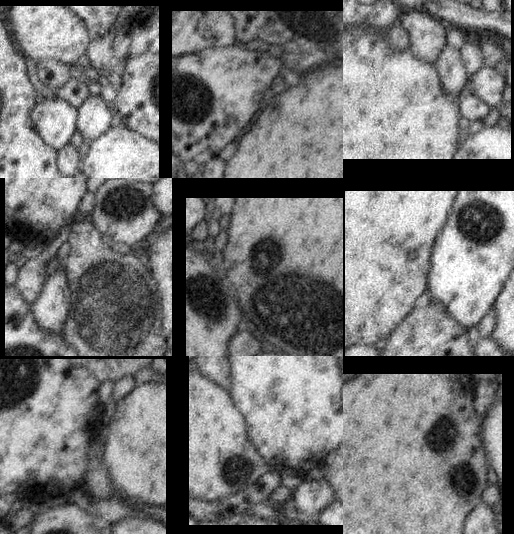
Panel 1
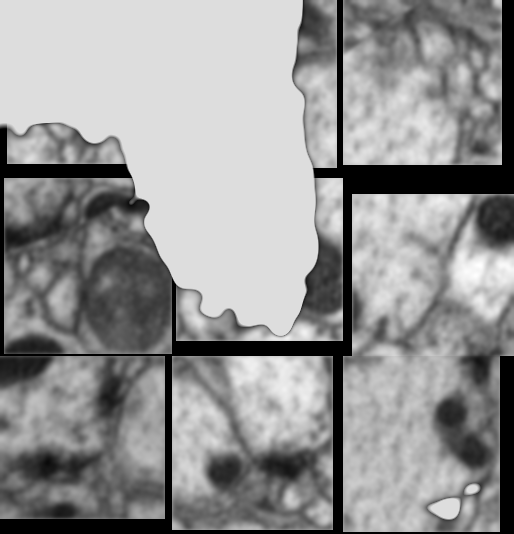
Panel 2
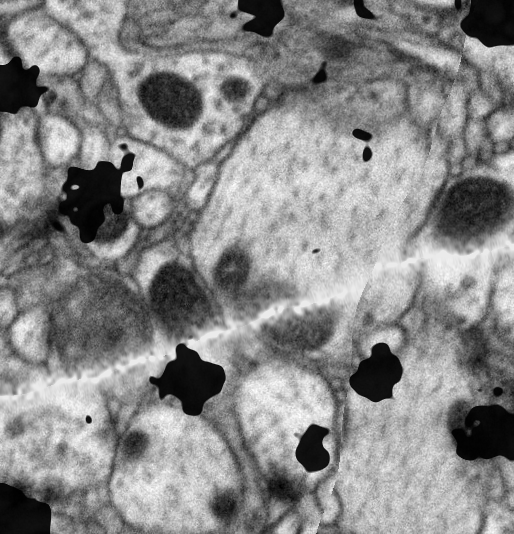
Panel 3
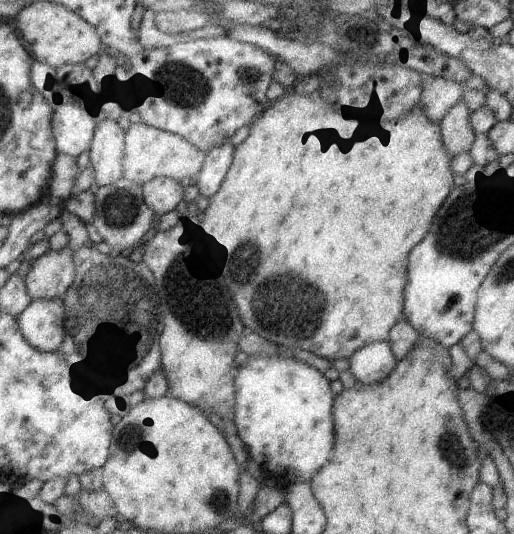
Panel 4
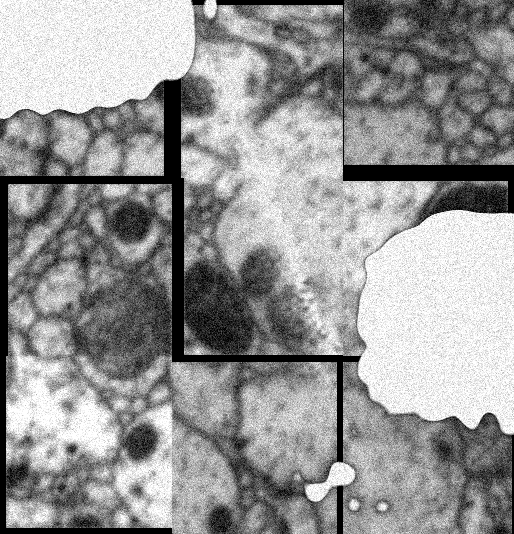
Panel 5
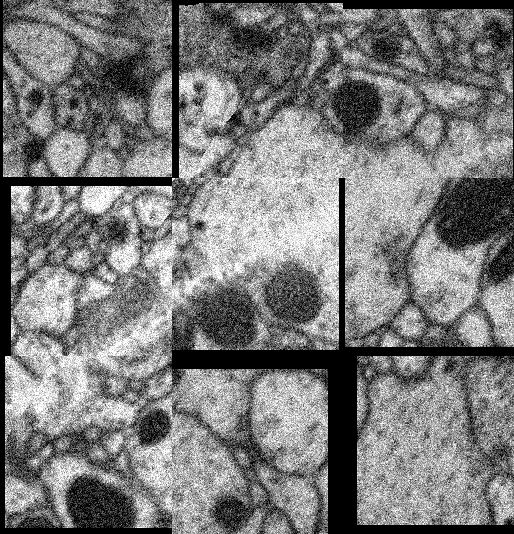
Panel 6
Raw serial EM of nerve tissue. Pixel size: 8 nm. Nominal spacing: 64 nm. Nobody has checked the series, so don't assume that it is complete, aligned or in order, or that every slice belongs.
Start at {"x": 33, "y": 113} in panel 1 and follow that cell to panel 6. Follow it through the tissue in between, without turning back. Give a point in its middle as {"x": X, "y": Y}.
{"x": 66, "y": 153}

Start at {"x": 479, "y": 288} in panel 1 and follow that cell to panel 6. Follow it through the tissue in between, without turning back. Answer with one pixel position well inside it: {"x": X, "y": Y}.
{"x": 485, "y": 199}

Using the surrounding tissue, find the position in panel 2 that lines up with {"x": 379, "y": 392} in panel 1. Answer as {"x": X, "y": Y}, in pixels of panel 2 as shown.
{"x": 392, "y": 363}

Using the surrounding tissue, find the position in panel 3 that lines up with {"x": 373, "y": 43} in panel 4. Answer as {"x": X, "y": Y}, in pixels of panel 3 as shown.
{"x": 360, "y": 57}

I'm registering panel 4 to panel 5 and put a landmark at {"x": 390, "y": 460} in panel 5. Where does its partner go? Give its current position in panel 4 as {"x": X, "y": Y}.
{"x": 398, "y": 460}

